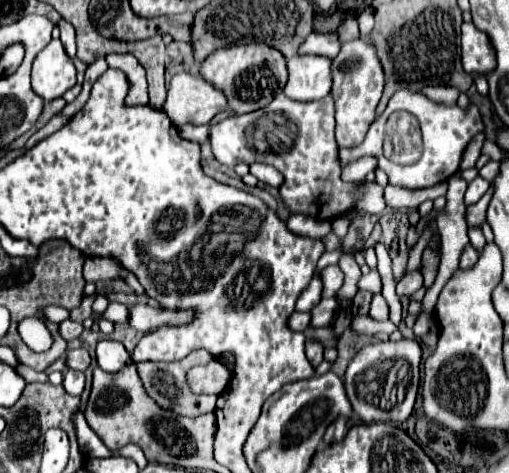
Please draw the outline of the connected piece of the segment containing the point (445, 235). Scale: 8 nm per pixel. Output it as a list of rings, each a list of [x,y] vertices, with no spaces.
[[[456,174],[448,180],[448,194],[446,194],[446,206],[442,214],[438,214],[438,230],[441,238],[440,268],[436,282],[432,288],[426,290],[422,298],[422,310],[432,312],[436,306],[436,298],[442,290],[442,284],[454,274],[459,267],[460,254],[464,246],[468,244],[468,224],[466,224],[466,204],[464,204],[464,192],[468,184]]]

